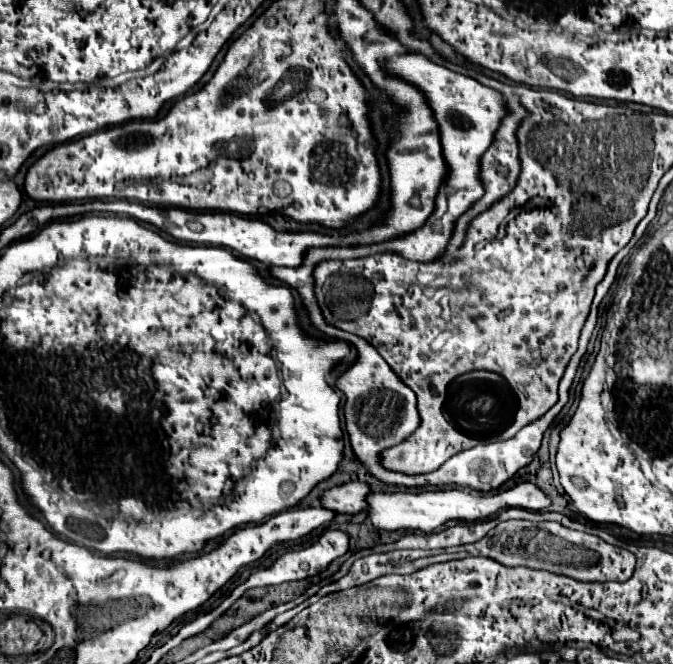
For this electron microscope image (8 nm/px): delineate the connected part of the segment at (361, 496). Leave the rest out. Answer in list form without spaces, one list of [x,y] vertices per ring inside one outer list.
[[[348,482],[342,486],[334,486],[332,490],[326,490],[320,498],[320,504],[324,508],[330,508],[334,512],[348,512],[356,514],[366,510],[366,498],[370,494],[370,486],[364,482]]]

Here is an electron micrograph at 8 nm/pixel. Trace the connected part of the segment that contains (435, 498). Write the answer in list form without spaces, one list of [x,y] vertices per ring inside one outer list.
[[[520,482],[512,486],[506,492],[496,492],[496,494],[478,494],[470,492],[464,488],[448,488],[448,490],[430,490],[430,492],[392,492],[392,494],[370,494],[368,502],[368,512],[370,520],[374,526],[384,528],[384,530],[398,530],[398,528],[412,528],[412,530],[422,530],[422,532],[434,532],[440,526],[448,522],[476,522],[476,520],[486,520],[494,516],[498,510],[508,508],[508,506],[518,506],[526,510],[544,510],[550,506],[550,498],[534,484],[530,482]]]

